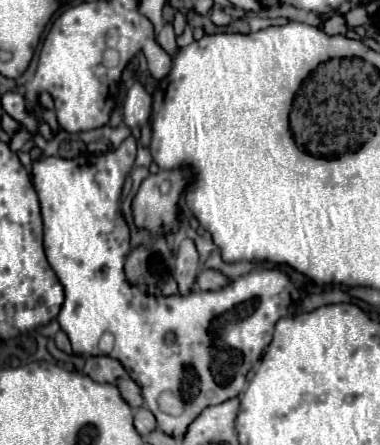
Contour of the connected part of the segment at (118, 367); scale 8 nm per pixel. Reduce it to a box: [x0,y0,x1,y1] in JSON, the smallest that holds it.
[83,355,125,383]

